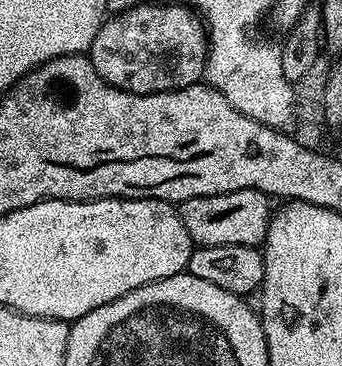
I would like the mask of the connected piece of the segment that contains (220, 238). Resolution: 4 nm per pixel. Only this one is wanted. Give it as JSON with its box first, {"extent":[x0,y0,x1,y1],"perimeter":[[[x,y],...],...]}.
{"extent":[178,189,273,246],"perimeter":[[[256,189],[229,191],[221,195],[205,195],[178,202],[179,218],[185,223],[192,242],[200,245],[262,246],[267,240],[267,229],[273,216],[272,202],[266,193]]]}

